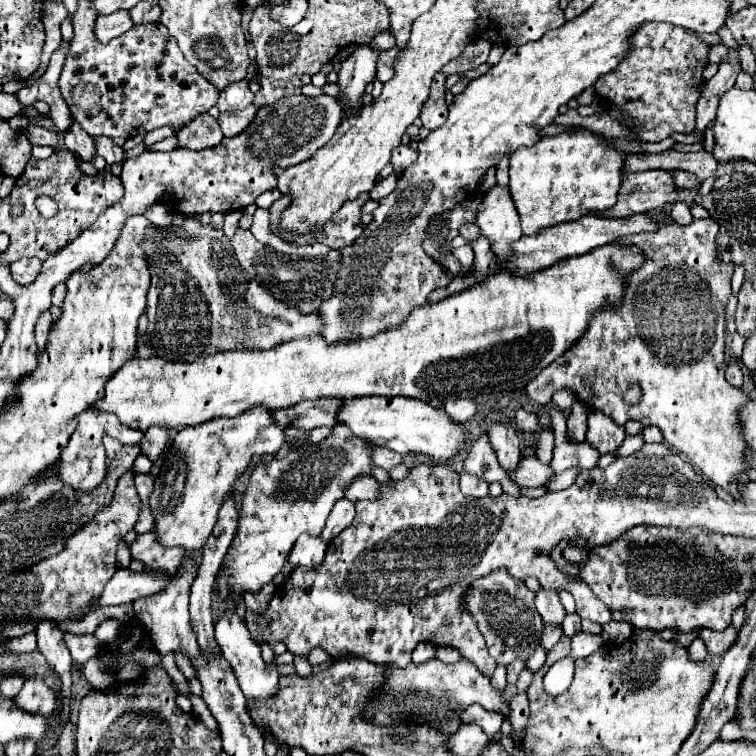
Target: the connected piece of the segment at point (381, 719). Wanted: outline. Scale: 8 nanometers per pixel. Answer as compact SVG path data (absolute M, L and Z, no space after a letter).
M430 659L426 663L414 665L410 663L406 669L398 669L396 665L386 665L386 677L380 689L364 707L364 719L370 719L376 725L430 725L444 735L452 735L460 725L460 711L470 707L472 703L482 705L488 711L500 711L508 715L508 705L502 703L502 693L496 691L488 677L478 673L476 665L462 659L458 663L442 663L438 659Z

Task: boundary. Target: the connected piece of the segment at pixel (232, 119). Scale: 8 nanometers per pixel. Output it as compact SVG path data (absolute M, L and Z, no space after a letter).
M248 105L246 109L240 109L240 111L220 113L218 123L220 123L224 137L234 137L234 135L242 133L248 127L248 123L254 119L254 113L256 113L254 105Z

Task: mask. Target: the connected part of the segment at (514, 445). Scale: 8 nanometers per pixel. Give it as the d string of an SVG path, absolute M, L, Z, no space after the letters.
M494 425L488 431L488 439L498 457L500 467L508 475L512 475L520 461L520 439L518 439L516 431L510 425Z

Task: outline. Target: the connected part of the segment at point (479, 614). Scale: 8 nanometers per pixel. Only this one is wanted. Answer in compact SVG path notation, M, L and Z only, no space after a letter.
M496 569L486 577L480 577L466 589L464 593L464 607L474 617L478 629L482 631L490 655L500 665L510 665L514 659L528 661L528 657L540 645L540 635L544 623L534 609L534 593L524 585L524 581L510 577L506 569Z

